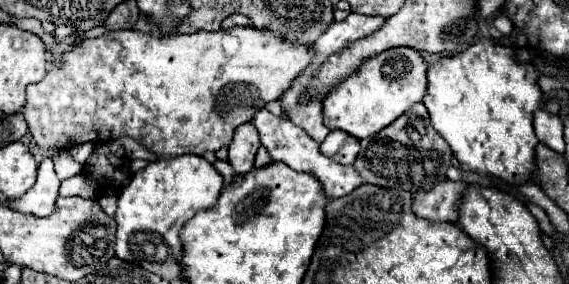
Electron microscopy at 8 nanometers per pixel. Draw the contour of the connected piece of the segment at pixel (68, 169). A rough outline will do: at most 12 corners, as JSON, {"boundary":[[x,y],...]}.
{"boundary":[[53,152],[57,176],[69,178],[83,172],[67,152]]}

